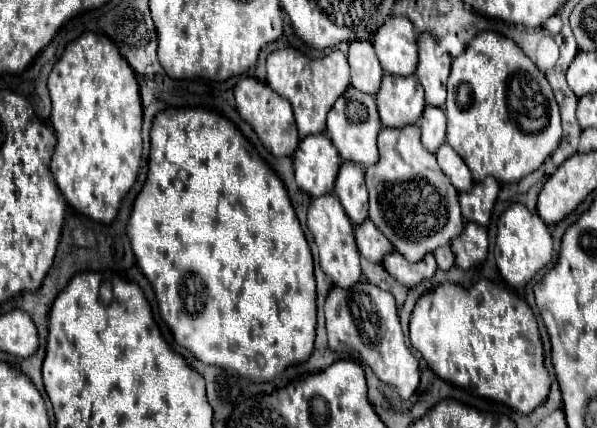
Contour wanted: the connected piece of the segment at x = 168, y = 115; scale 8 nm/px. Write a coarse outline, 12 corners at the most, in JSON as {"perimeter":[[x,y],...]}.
{"perimeter":[[158,112],[128,238],[174,340],[268,382],[310,246],[228,118]]}

